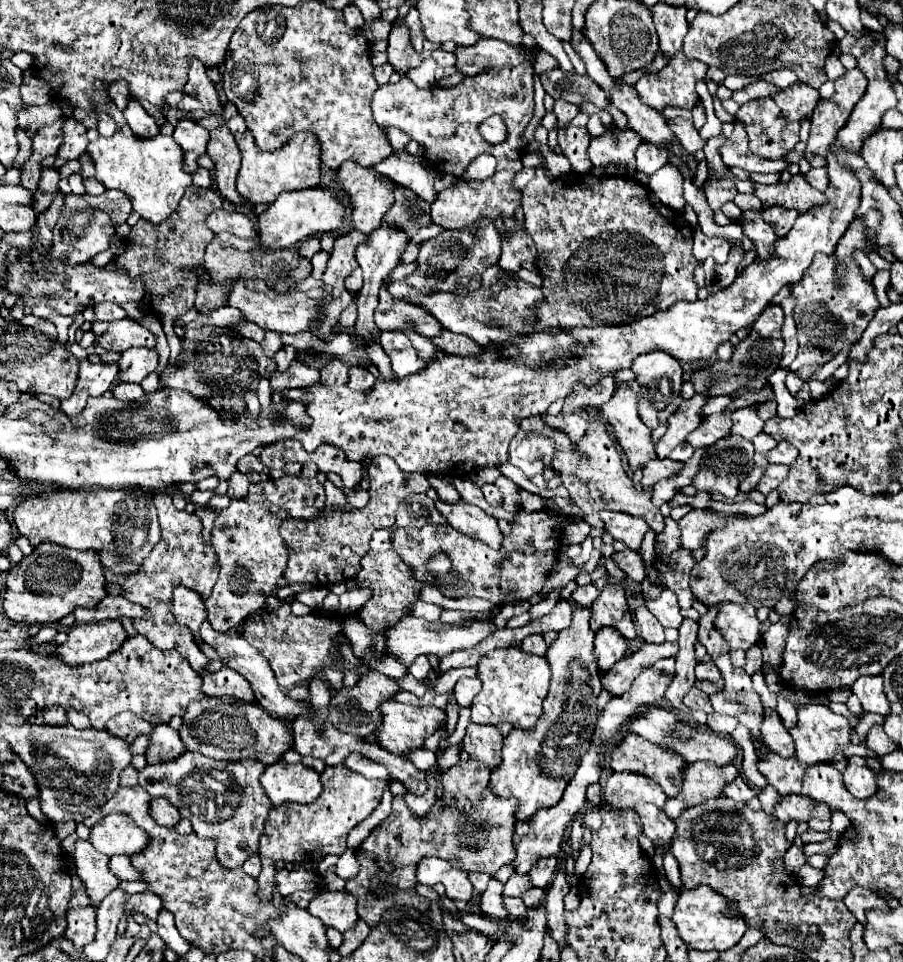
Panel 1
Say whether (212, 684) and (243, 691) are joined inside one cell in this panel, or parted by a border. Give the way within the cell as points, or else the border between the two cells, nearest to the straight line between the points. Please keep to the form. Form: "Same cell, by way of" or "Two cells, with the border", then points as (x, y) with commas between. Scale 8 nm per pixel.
Same cell, by way of (215, 691), (229, 685)

